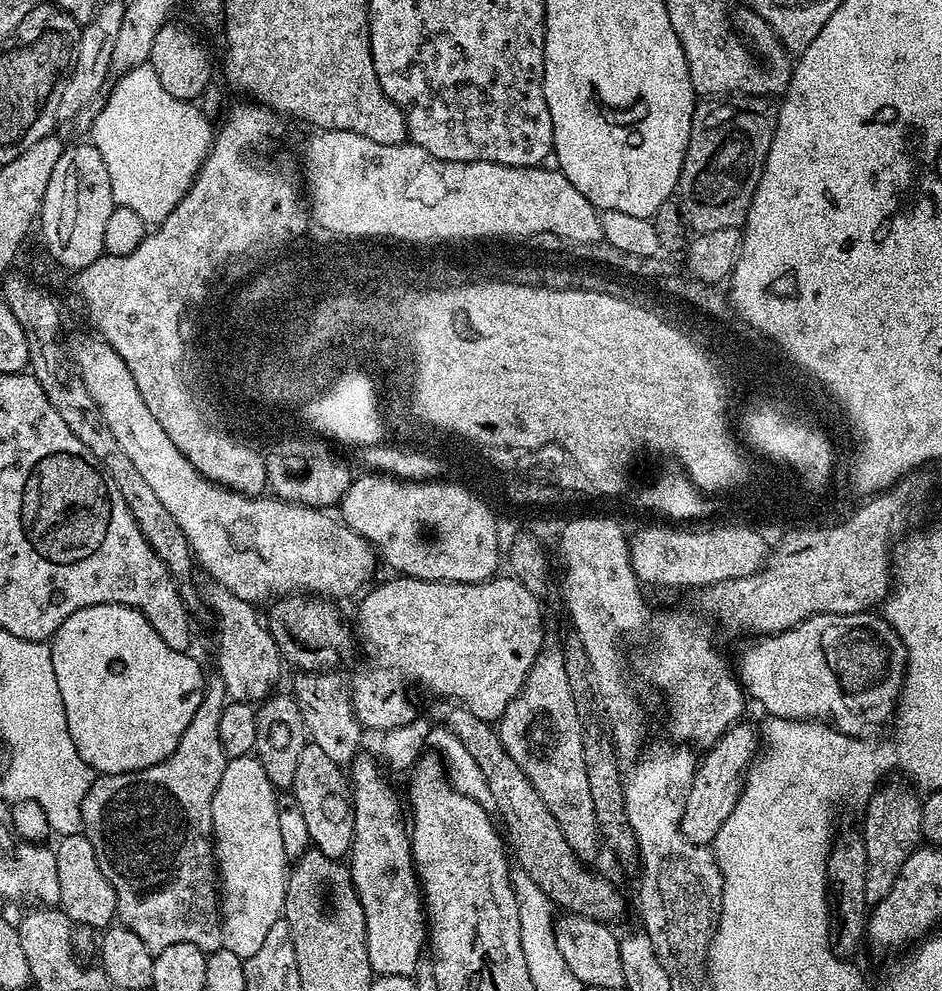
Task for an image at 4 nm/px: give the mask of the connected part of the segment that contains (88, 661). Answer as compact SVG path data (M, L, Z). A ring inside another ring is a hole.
M99 604L98 606L86 606L74 610L70 618L58 626L58 630L52 635L50 641L52 649L52 661L54 662L54 678L58 678L58 690L62 694L62 705L66 710L66 722L69 724L70 738L73 739L74 746L78 746L78 754L96 774L109 776L110 774L122 774L123 772L133 772L142 770L146 766L154 766L162 761L176 748L180 736L186 726L190 726L192 714L198 710L198 706L204 697L206 679L204 672L198 665L192 664L191 655L177 654L158 638L158 630L150 626L150 622L143 616L137 608L127 608L121 604Z

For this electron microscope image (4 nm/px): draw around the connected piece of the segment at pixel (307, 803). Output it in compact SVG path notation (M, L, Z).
M305 743L298 758L298 770L291 786L298 806L302 806L302 818L306 818L306 830L311 847L326 854L326 858L343 861L352 851L354 818L352 817L352 798L346 772L335 764L322 751L322 746Z

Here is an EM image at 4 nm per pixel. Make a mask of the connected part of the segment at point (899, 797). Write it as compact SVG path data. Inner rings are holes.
M887 788L877 791L876 795L866 805L868 814L864 818L862 839L866 850L866 889L868 890L874 890L874 888L887 890L892 888L894 882L900 877L900 871L906 862L906 858L910 858L910 854L916 851L922 840L920 835L921 801L919 799L916 801L904 788Z

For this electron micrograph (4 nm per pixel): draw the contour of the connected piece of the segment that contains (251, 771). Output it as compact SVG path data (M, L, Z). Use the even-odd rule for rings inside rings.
M255 755L233 756L222 770L218 790L212 799L212 838L214 859L218 869L218 880L222 887L218 892L220 906L220 929L224 943L222 947L247 958L262 942L266 930L282 919L284 895L288 893L290 861L284 855L282 838L278 834L277 789L272 787L266 770L256 761Z

